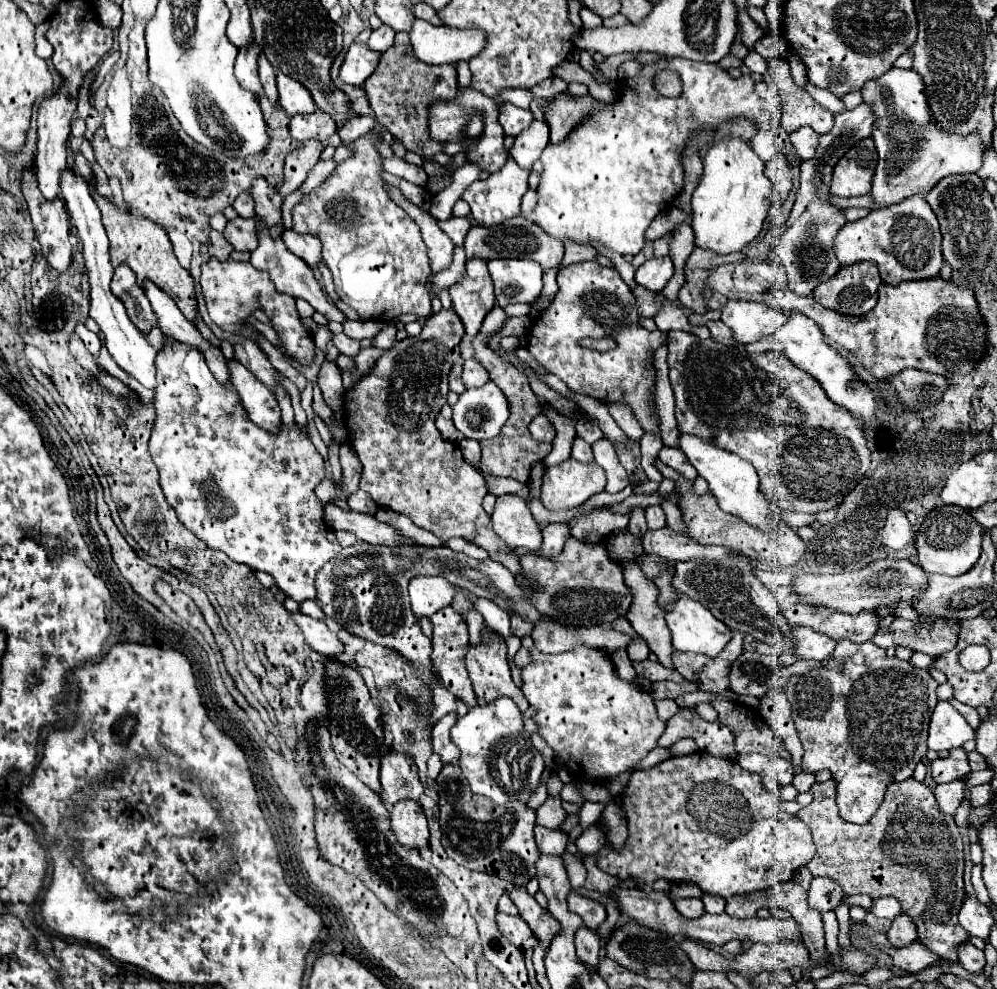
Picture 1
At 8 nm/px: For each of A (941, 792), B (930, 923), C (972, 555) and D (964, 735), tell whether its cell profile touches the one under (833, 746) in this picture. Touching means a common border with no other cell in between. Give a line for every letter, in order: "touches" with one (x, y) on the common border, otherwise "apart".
A: apart
B: touches (876, 809)
C: apart
D: touches (929, 724)

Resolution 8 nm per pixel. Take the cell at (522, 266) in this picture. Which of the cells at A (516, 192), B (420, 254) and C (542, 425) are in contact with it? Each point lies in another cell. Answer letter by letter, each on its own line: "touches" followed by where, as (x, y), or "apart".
A: apart
B: apart
C: apart

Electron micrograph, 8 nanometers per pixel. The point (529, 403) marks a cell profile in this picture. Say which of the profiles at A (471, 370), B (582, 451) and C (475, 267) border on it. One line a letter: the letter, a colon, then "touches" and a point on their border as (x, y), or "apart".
A: touches (483, 367)
B: apart
C: touches (483, 320)

